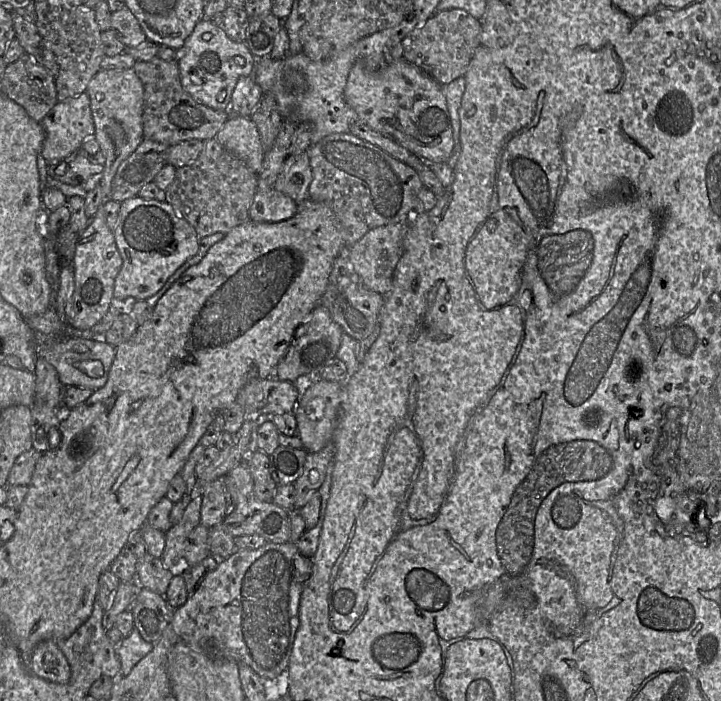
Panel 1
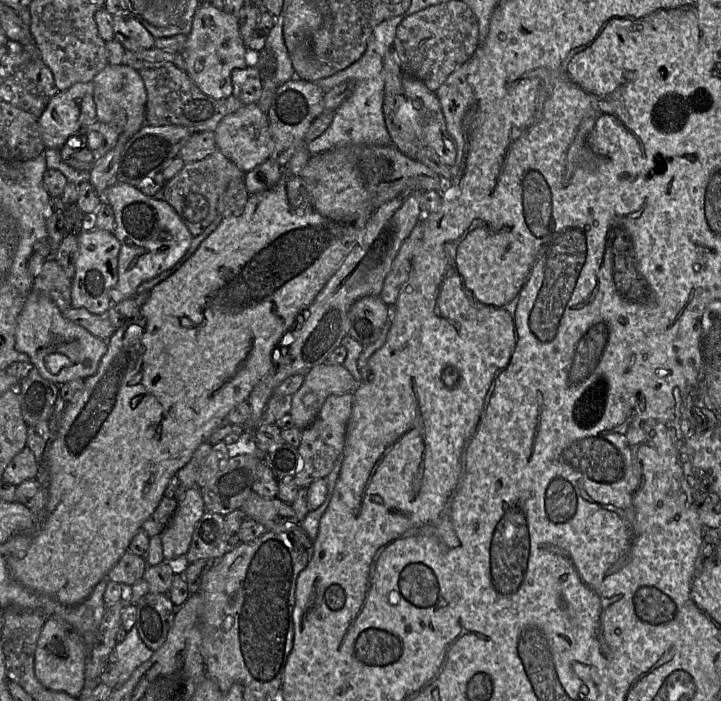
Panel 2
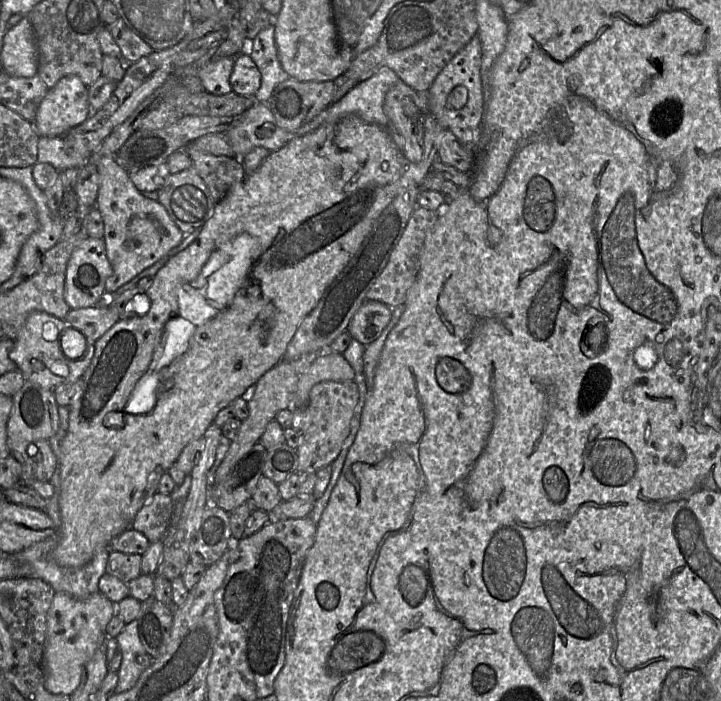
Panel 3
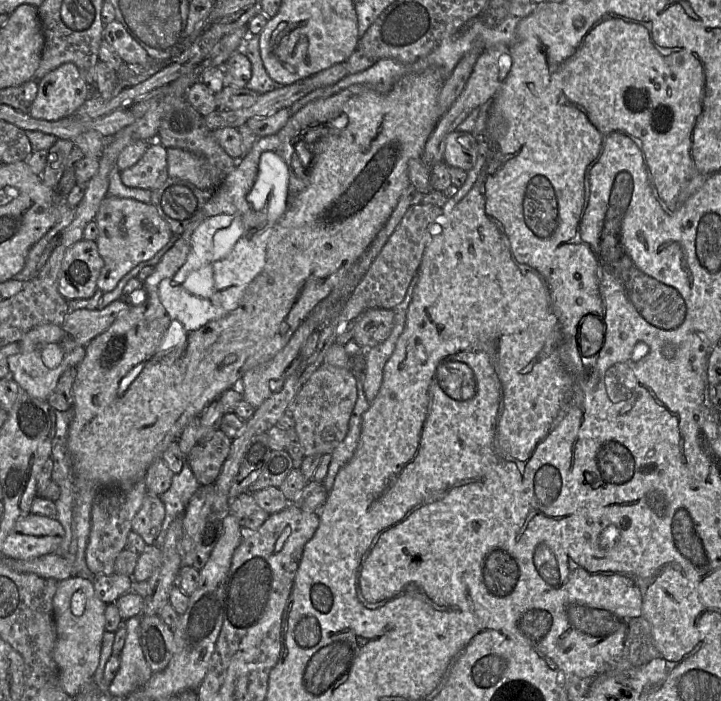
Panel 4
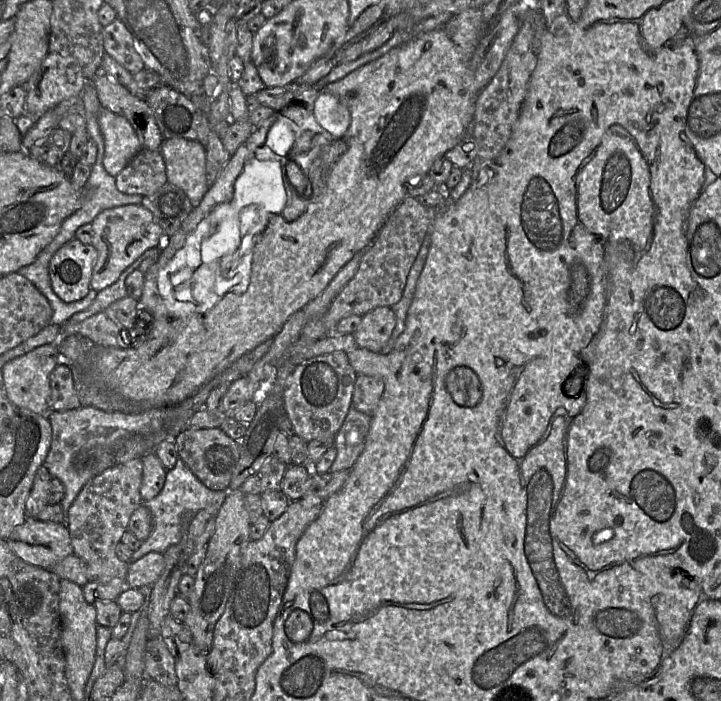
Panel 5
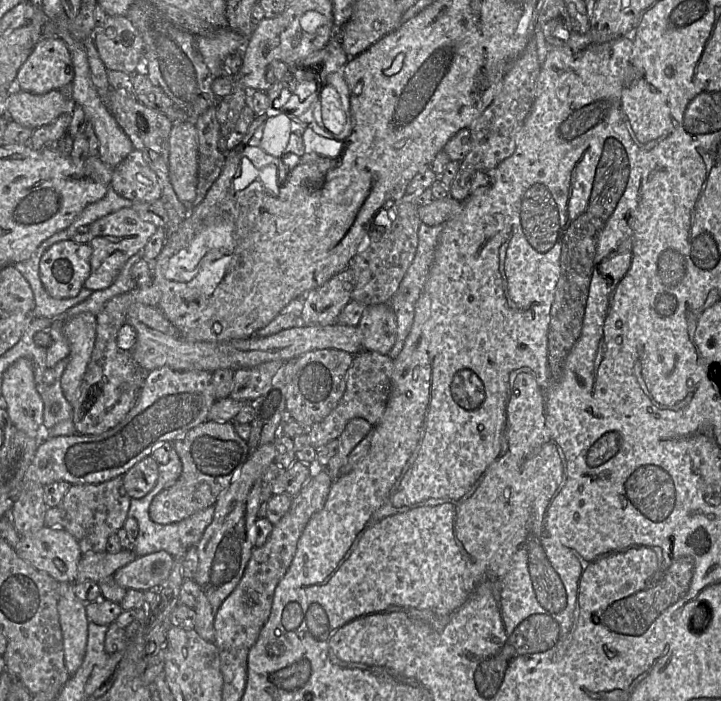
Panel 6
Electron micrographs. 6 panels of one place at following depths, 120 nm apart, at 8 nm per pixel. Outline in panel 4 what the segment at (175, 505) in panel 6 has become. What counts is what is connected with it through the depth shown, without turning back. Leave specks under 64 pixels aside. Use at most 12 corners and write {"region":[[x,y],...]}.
{"region":[[218,429],[186,455],[200,486],[214,484],[232,440]]}

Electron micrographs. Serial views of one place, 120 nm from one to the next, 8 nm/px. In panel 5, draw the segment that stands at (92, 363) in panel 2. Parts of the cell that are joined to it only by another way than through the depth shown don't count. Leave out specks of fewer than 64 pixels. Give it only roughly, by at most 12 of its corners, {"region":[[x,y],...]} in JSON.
{"region":[[57,345],[37,347],[3,366],[16,409],[46,414]]}

